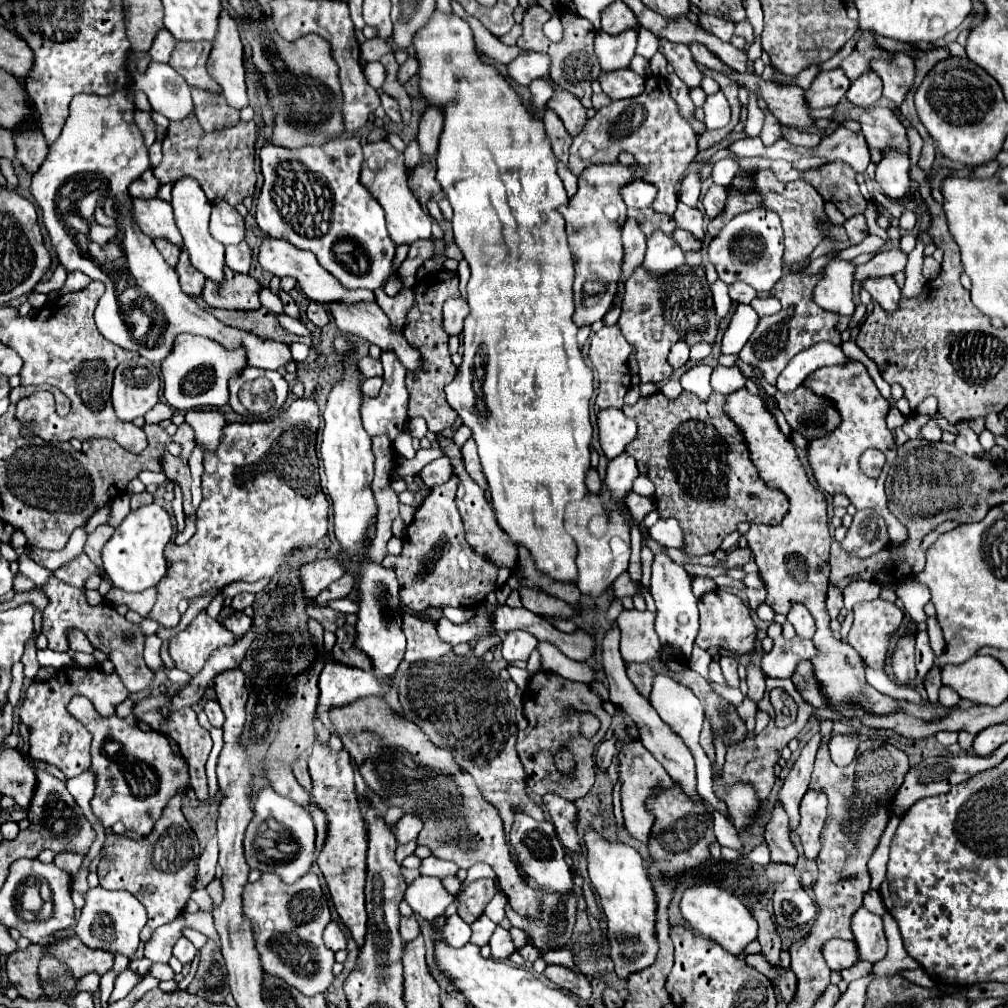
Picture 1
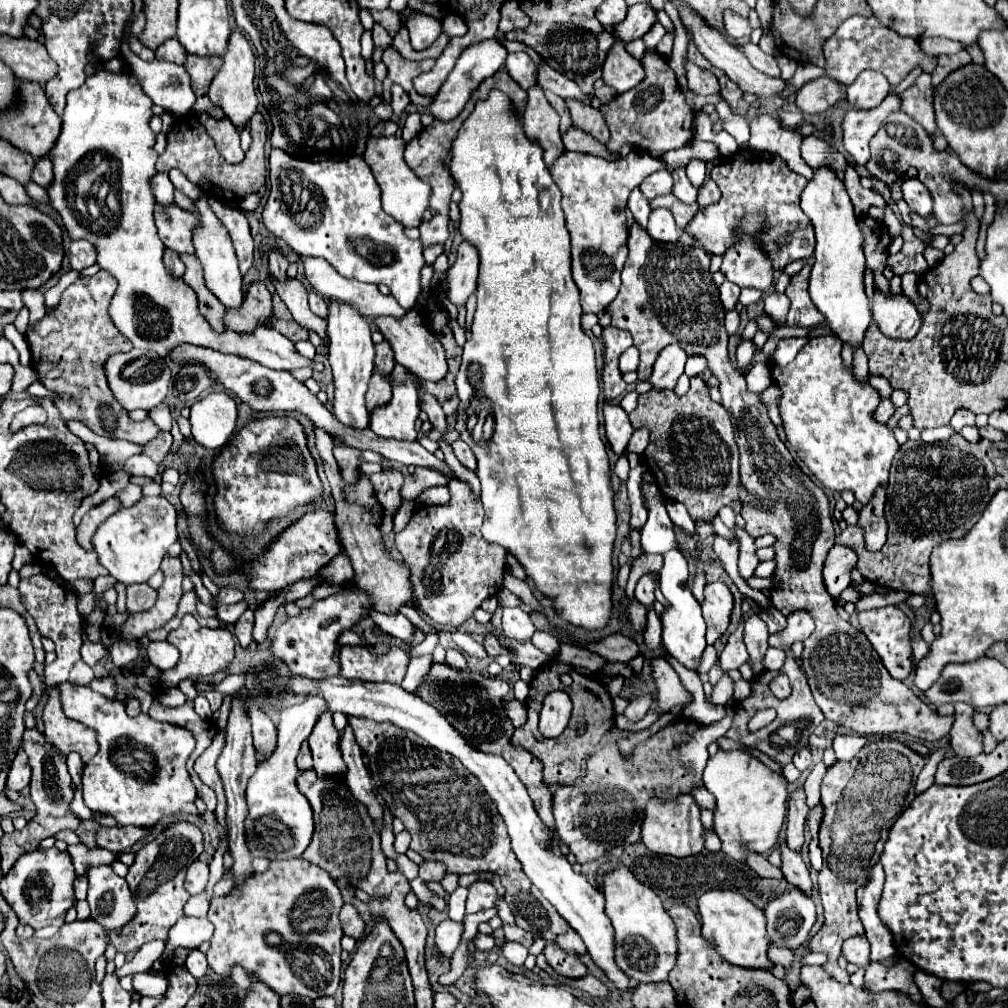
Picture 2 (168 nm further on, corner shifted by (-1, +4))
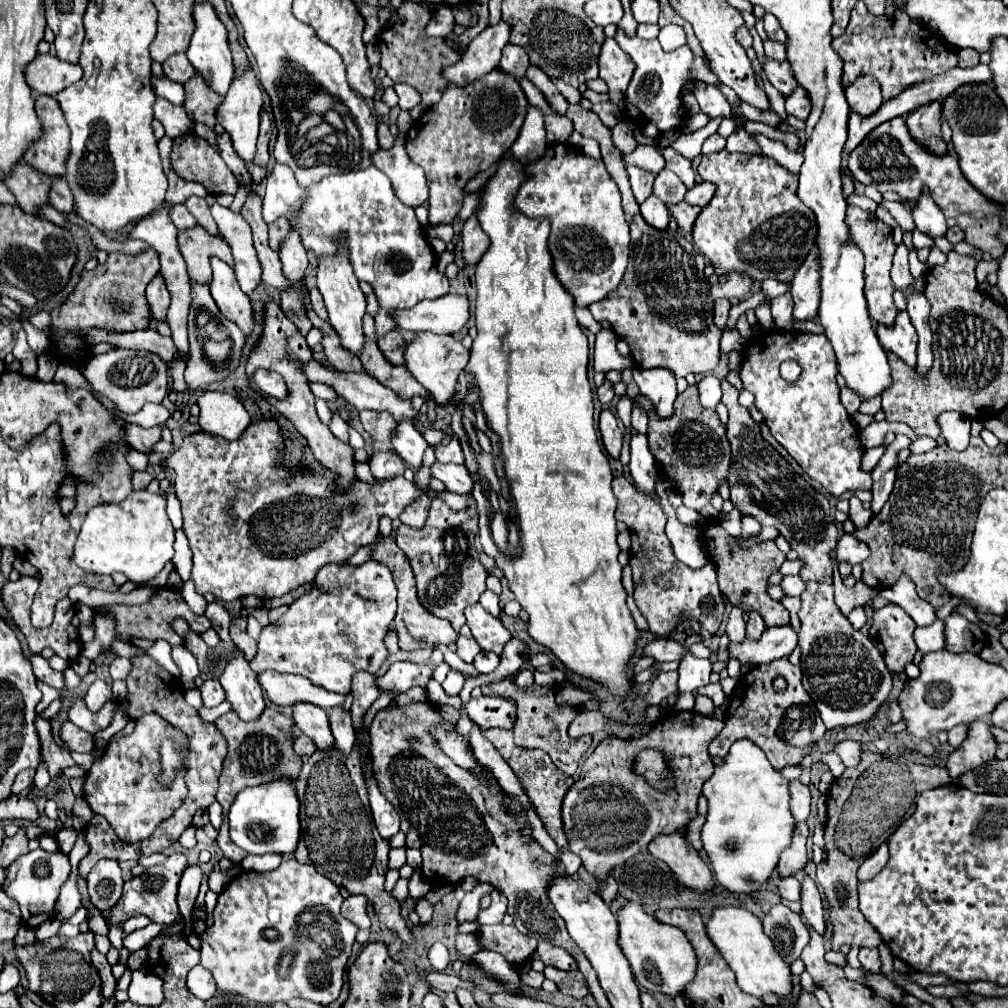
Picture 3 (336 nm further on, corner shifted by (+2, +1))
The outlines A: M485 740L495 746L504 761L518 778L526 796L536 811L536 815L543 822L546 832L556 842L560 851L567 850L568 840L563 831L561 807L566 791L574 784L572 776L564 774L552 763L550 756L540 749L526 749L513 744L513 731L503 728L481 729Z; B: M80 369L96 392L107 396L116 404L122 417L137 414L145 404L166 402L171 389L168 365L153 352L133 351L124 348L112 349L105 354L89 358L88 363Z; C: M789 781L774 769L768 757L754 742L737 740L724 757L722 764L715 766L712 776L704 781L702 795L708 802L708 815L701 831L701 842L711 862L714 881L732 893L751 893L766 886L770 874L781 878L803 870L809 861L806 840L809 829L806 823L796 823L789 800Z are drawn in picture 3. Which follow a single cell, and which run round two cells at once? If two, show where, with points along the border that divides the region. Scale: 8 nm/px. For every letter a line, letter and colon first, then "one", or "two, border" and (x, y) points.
A: one
B: one
C: two, border (797, 823), (794, 826), (790, 842), (779, 854), (775, 869), (776, 873)

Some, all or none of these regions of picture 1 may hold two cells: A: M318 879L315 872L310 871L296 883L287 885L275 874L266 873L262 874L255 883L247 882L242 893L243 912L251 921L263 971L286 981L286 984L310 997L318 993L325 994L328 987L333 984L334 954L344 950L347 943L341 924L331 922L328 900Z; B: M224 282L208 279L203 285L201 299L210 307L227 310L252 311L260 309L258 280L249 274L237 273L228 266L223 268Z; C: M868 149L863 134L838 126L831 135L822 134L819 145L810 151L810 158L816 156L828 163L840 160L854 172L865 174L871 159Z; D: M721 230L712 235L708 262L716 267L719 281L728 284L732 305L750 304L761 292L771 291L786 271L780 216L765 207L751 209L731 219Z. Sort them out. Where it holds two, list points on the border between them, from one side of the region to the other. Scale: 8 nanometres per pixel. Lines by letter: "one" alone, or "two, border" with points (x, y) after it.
A: two, border (331, 922), (323, 930), (322, 939), (327, 948), (335, 951)
B: one
C: one
D: two, border (729, 286), (732, 282), (743, 281), (758, 293)

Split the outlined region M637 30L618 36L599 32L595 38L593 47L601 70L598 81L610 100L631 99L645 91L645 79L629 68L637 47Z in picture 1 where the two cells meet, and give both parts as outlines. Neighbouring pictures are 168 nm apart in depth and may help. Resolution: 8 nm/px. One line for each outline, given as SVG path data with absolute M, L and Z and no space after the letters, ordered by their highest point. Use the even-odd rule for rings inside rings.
M626 30L618 36L606 32L597 34L593 47L601 72L611 73L629 68L637 47L637 30Z
M630 68L604 73L598 77L602 91L610 100L622 100L638 97L645 91L645 79Z

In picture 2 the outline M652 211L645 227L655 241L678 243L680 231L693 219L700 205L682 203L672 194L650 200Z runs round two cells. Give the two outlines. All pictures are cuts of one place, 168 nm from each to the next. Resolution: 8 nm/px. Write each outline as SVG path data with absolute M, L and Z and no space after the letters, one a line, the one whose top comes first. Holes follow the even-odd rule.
M672 194L659 196L650 200L650 206L652 209L658 207L666 207L666 209L670 209L679 230L685 230L685 226L688 225L689 221L693 219L693 216L697 213L698 209L700 209L700 205L697 202L693 204L682 203L677 196Z
M666 207L652 209L648 217L648 224L645 228L651 237L655 238L655 241L679 242L681 230L677 228L671 210L666 209Z

